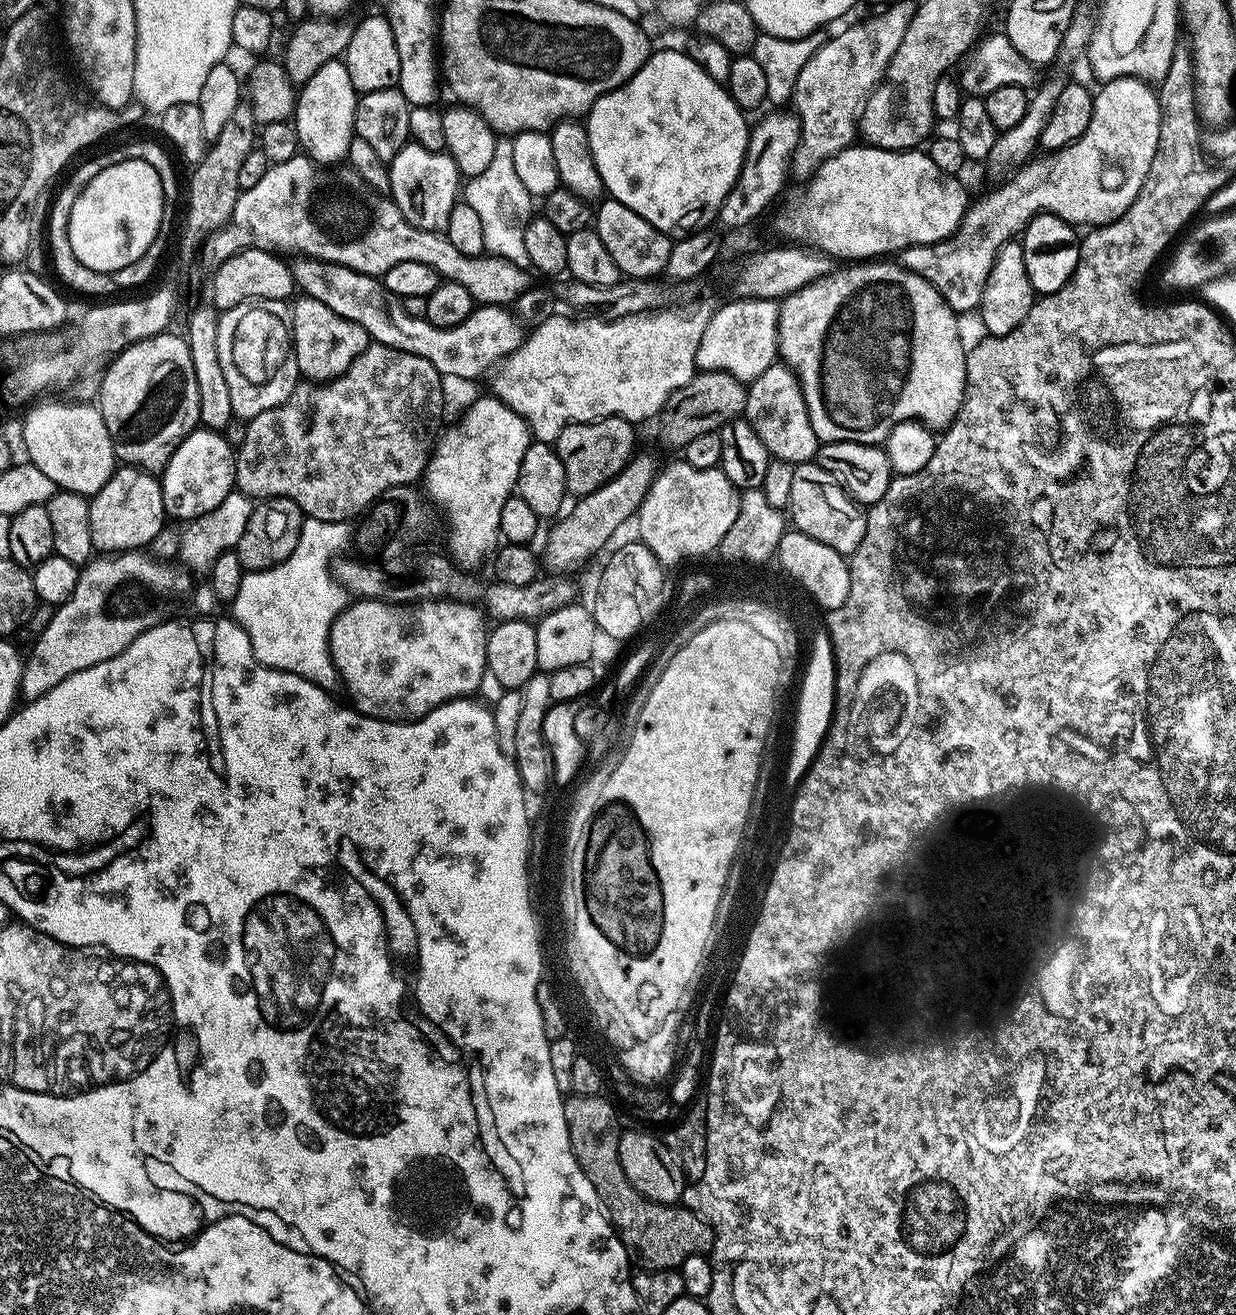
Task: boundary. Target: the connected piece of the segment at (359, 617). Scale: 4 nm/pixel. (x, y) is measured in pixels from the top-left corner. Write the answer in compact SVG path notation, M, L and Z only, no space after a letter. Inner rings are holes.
M357 599L340 613L328 635L328 648L332 651L332 661L339 679L343 684L345 682L352 695L351 703L356 711L375 720L421 720L438 705L471 697L479 689L488 666L488 632L484 628L483 614L460 603L464 602L440 602L425 607L424 617L420 620L420 636L407 636L403 622L396 620L392 613L395 611L378 600Z

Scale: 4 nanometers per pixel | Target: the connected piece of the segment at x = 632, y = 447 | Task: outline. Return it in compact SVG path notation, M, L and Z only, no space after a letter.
M607 416L585 424L568 424L558 434L554 447L566 470L566 486L573 497L579 498L591 494L606 486L632 459L637 451L636 432L633 421L621 416Z

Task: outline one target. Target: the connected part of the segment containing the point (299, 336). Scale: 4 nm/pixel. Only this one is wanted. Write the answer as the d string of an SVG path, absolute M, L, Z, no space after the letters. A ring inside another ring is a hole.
M297 295L290 304L292 310L292 344L296 347L296 361L301 377L308 382L323 382L340 376L369 346L366 330L358 322L334 314L330 306L318 302L318 298Z

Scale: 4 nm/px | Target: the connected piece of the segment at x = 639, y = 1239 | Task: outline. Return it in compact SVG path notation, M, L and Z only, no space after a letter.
M569 1095L564 1102L566 1130L570 1134L570 1150L578 1166L582 1166L582 1174L590 1178L590 1186L594 1186L600 1207L611 1220L612 1227L620 1233L629 1261L637 1269L653 1272L667 1268L679 1270L686 1258L708 1256L716 1234L699 1214L679 1203L659 1204L648 1200L630 1186L630 1178L626 1178L626 1170L622 1170L622 1162L618 1162L622 1125L616 1117L617 1105L604 1099L603 1095Z

